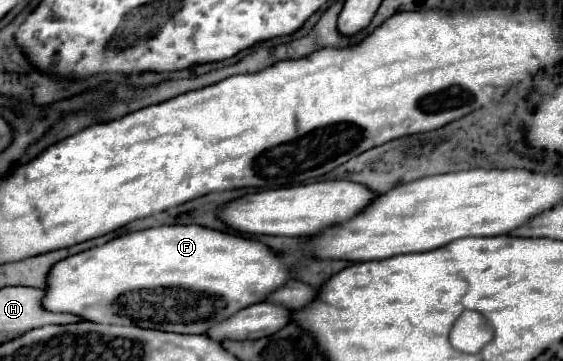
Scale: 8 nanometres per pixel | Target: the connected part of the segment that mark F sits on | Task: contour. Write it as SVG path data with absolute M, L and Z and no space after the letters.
M162 225L120 235L100 247L70 255L46 275L42 307L50 313L72 313L92 323L136 325L144 329L200 335L212 323L228 319L236 311L264 301L264 295L292 277L292 267L266 245L238 235L206 229L200 225Z

